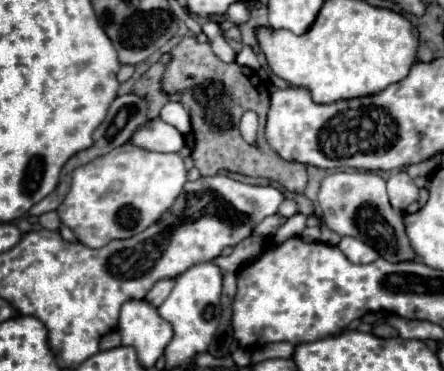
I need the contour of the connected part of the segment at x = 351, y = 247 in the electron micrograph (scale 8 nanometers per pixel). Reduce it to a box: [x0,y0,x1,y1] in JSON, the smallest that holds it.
[338,236,380,264]

